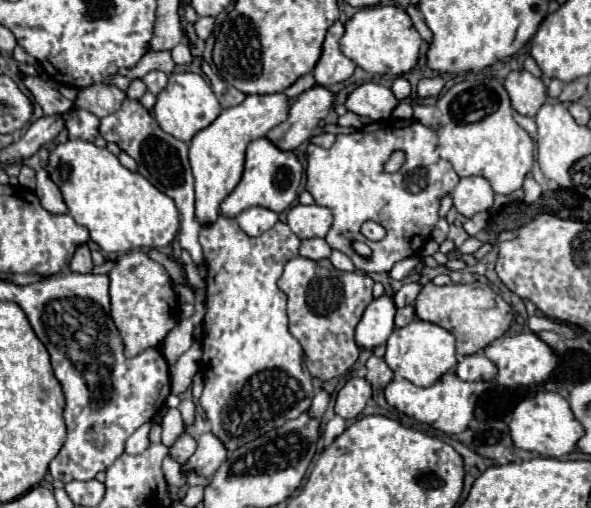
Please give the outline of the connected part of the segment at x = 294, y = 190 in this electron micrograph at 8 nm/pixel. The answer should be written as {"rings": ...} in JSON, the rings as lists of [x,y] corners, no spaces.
{"rings":[[[260,137],[252,141],[246,149],[246,165],[242,181],[236,185],[236,189],[222,201],[220,211],[226,217],[236,217],[240,211],[248,207],[266,207],[276,213],[282,213],[292,207],[292,203],[298,197],[298,187],[302,181],[302,165],[298,157],[292,151],[282,151],[270,143],[270,139]]]}

